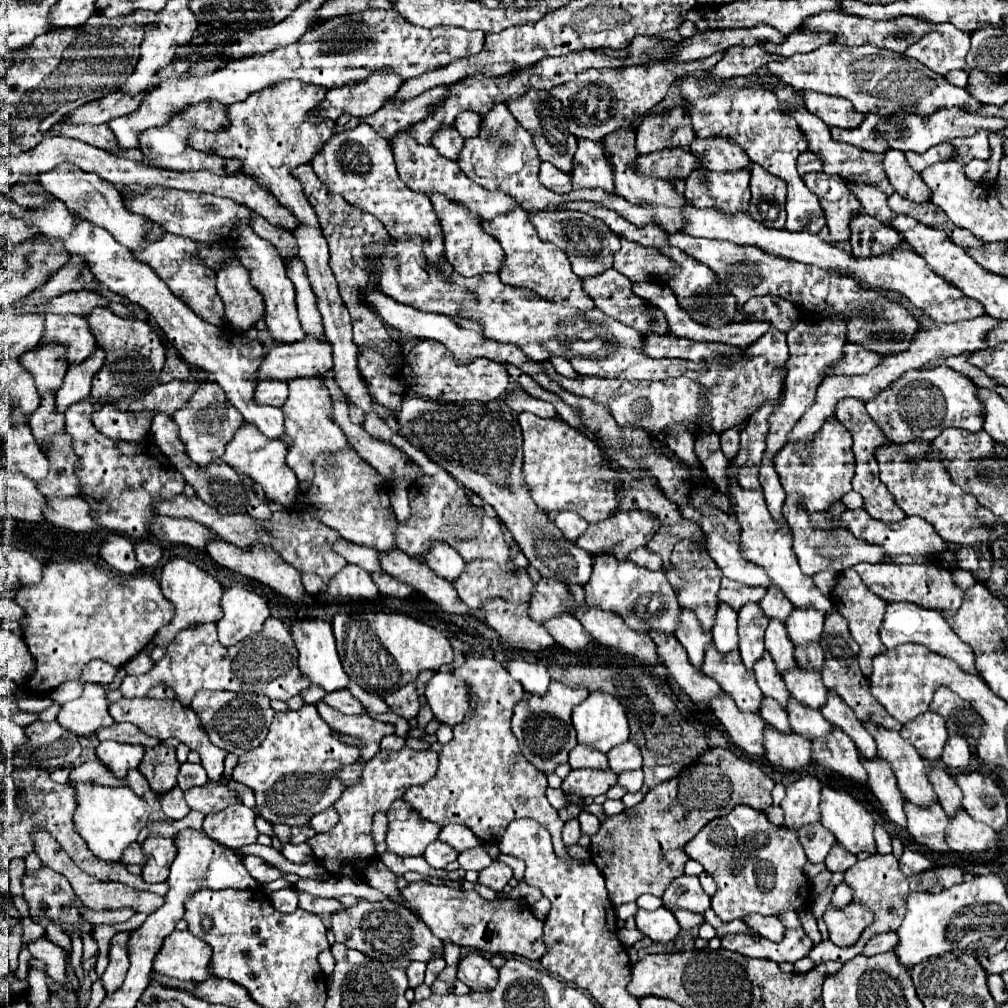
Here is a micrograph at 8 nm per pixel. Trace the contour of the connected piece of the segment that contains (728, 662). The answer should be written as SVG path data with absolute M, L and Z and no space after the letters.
M715 646L707 648L707 658L703 662L703 674L713 678L725 694L729 694L739 710L743 712L759 712L763 702L763 692L755 682L753 672L747 672L739 658L739 650L735 654L715 654Z

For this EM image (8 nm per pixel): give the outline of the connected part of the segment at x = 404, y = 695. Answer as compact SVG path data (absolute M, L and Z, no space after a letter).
M407 684L399 692L386 693L383 700L389 706L390 711L403 716L403 718L415 718L419 712L419 696L415 692L415 684Z

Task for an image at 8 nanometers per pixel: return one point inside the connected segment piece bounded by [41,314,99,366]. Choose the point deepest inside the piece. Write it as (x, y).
(70, 331)

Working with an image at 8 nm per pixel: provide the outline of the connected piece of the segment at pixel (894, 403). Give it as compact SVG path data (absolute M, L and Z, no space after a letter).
M947 366L909 370L899 380L899 386L889 386L883 398L871 400L865 408L891 442L909 442L911 438L933 440L949 426L971 432L983 428L983 406L975 398L975 384Z

